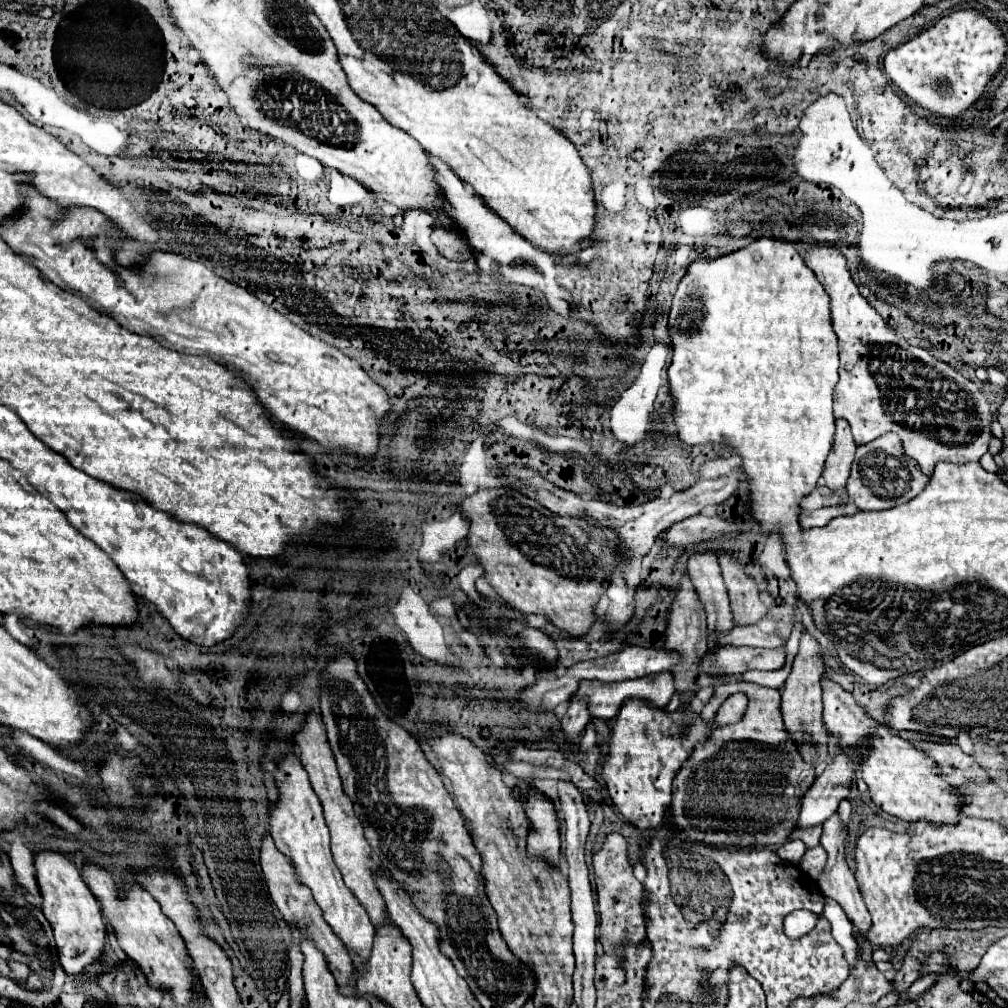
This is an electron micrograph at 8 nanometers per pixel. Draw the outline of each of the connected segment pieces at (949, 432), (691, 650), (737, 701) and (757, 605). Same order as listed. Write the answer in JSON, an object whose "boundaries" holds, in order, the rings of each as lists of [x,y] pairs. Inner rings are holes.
{"boundaries":[[[[815,244],[813,248],[807,250],[805,254],[805,264],[815,272],[815,276],[819,278],[819,282],[823,284],[823,288],[831,294],[831,320],[833,320],[833,330],[839,338],[839,356],[841,356],[841,366],[839,366],[839,382],[835,386],[835,392],[833,392],[833,408],[835,408],[835,418],[845,418],[851,426],[851,432],[853,432],[853,438],[857,444],[867,444],[871,440],[875,440],[877,436],[885,434],[885,432],[897,432],[903,440],[903,448],[905,448],[905,454],[913,460],[919,462],[923,474],[931,476],[933,474],[933,468],[937,462],[953,462],[953,464],[963,464],[963,462],[973,462],[973,460],[979,460],[985,452],[987,452],[987,444],[989,444],[989,436],[991,436],[991,408],[989,408],[989,402],[985,398],[985,394],[981,392],[981,388],[973,382],[973,380],[967,380],[965,376],[961,376],[955,368],[951,368],[949,364],[933,358],[929,352],[925,352],[923,348],[919,348],[917,344],[909,342],[909,340],[903,340],[903,338],[897,338],[895,334],[891,334],[887,328],[885,328],[885,320],[879,316],[879,312],[875,308],[871,308],[871,304],[861,296],[857,284],[853,282],[851,278],[851,272],[847,268],[847,258],[841,254],[841,248],[837,244]],[[885,354],[885,362],[867,362],[869,356],[877,356],[875,360],[879,360],[879,356]]],[[[685,576],[683,586],[679,590],[675,590],[675,598],[673,598],[669,614],[667,614],[667,644],[665,646],[669,650],[677,650],[683,656],[683,662],[673,670],[675,690],[677,692],[697,690],[693,682],[699,676],[697,662],[707,652],[707,616],[705,616],[703,604],[699,602],[699,594],[695,594],[695,588],[687,582],[687,576]]],[[[731,694],[731,698],[727,698],[727,702],[723,702],[723,706],[717,710],[717,714],[713,718],[715,726],[739,722],[739,718],[743,718],[745,708],[747,708],[747,696],[745,694]]],[[[721,552],[719,564],[731,598],[731,612],[735,616],[735,624],[739,626],[757,624],[767,612],[765,604],[759,598],[757,580],[745,574],[743,564],[731,552]]]]}

